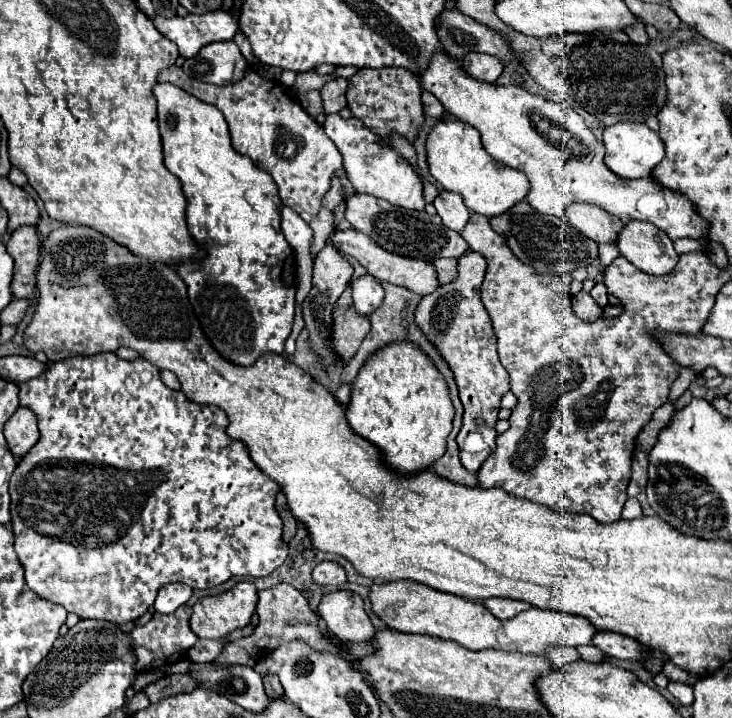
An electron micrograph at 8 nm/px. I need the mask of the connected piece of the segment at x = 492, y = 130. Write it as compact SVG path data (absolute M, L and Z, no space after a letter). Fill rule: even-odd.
M435 54L427 72L419 80L425 90L433 92L441 100L449 114L481 132L481 142L485 150L493 156L493 160L521 170L529 178L531 188L527 194L527 202L535 210L565 218L571 202L591 202L619 216L623 222L631 218L651 222L657 228L665 230L671 240L685 236L705 238L707 222L695 212L693 204L683 194L667 190L651 178L623 180L615 176L603 162L603 144L593 138L591 130L583 124L583 118L571 108L545 102L543 98L519 86L495 86L473 80L465 76L457 60L451 60L445 54ZM537 114L543 120L551 120L563 130L571 132L571 136L581 144L581 154L565 152L553 146L545 136L541 136L535 128Z

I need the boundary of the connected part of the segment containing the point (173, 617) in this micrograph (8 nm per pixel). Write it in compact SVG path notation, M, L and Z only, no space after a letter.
M187 604L183 608L179 608L179 610L175 610L173 614L155 612L155 616L153 616L153 620L149 624L137 626L131 632L131 638L133 638L133 644L135 644L135 652L137 652L137 670L139 672L153 668L155 660L159 660L159 668L163 668L163 666L173 664L173 662L177 662L177 660L187 656L189 648L197 642L197 636L189 628L191 612L193 610Z

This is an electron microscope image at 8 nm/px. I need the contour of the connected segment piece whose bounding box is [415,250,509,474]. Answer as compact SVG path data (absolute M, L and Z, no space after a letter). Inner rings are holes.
M465 252L457 258L459 272L457 278L445 286L439 286L433 294L423 296L419 302L419 308L415 310L415 322L425 332L425 336L437 346L441 356L447 360L455 374L455 382L459 386L459 398L463 402L465 414L463 414L463 428L457 434L457 444L461 450L461 464L477 474L481 464L487 460L487 456L495 450L495 422L499 412L499 400L503 394L509 392L509 376L507 370L501 366L495 350L495 334L491 328L491 320L479 300L479 288L485 278L485 258L479 252ZM479 432L483 440L487 442L489 450L485 452L465 452L463 440L467 434Z

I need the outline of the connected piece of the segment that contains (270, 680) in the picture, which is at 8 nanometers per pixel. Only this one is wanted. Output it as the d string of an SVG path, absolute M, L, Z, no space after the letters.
M267 674L263 677L263 685L267 696L281 696L283 694L283 686L279 682L279 678L275 674Z

